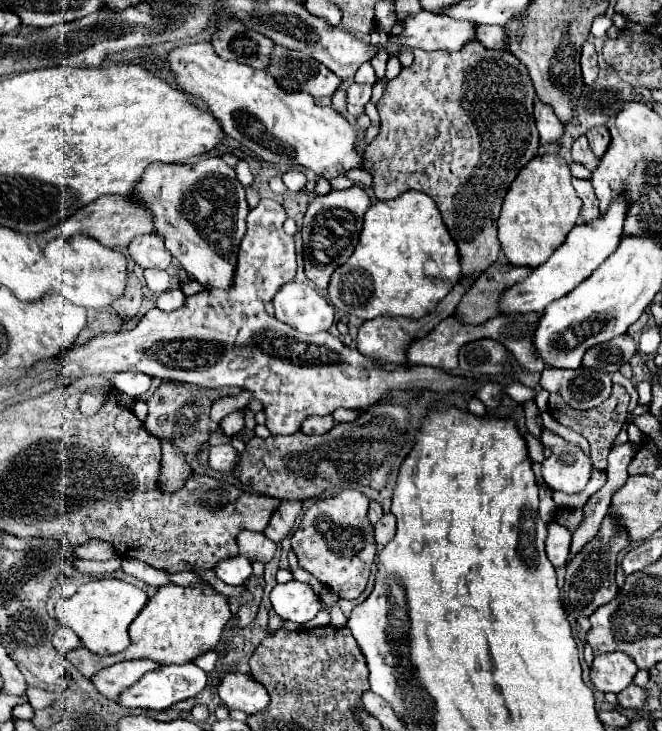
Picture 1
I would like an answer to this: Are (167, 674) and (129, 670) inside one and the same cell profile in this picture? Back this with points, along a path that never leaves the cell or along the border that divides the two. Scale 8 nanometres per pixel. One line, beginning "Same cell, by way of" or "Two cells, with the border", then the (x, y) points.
Two cells, with the border (116, 700), (119, 694), (122, 694), (126, 689), (130, 689), (146, 673), (156, 670), (161, 664)

